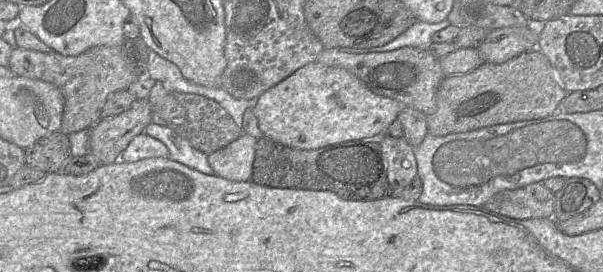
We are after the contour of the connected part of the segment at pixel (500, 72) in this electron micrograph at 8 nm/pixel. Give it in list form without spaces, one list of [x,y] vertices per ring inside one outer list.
[[[535,48],[501,64],[483,63],[470,72],[444,77],[436,93],[436,111],[426,116],[428,133],[445,136],[499,124],[547,118],[555,113],[566,94],[556,69],[546,55]]]

